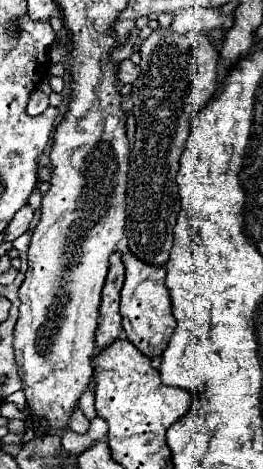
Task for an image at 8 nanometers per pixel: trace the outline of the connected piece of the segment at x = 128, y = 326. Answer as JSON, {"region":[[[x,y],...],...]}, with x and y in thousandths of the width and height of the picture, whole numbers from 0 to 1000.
{"region":[[[468,537],[468,567],[475,567],[475,601],[460,618],[460,674],[468,674],[468,704],[551,759],[612,759],[635,742],[635,729],[673,695],[650,670],[650,635],[627,610],[627,571],[574,567],[529,554],[506,537]]]}

